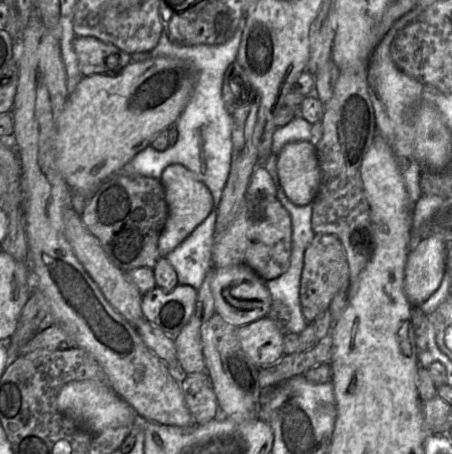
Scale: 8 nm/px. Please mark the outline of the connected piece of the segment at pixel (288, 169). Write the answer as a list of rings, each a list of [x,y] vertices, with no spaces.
[[[309,141],[289,142],[277,154],[280,188],[297,206],[312,204],[320,185],[316,148]]]

